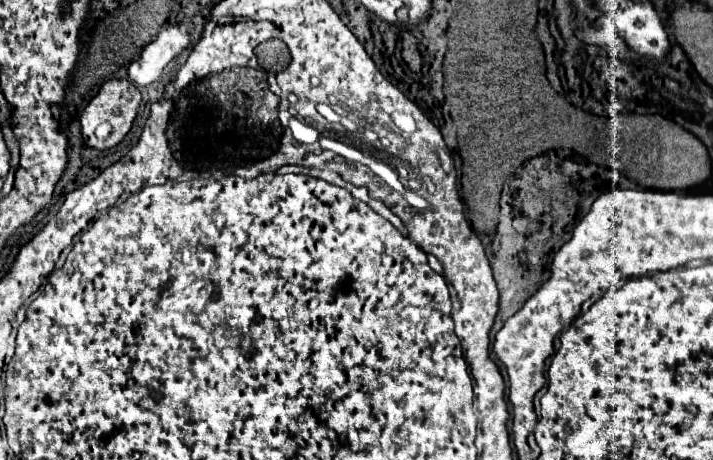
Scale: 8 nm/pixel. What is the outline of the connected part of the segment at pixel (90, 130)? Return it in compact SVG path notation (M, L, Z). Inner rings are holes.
M108 80L100 88L100 92L90 100L90 104L84 108L80 116L82 124L82 138L90 148L106 150L116 146L132 128L132 122L138 114L140 106L140 92L138 88L128 80Z

